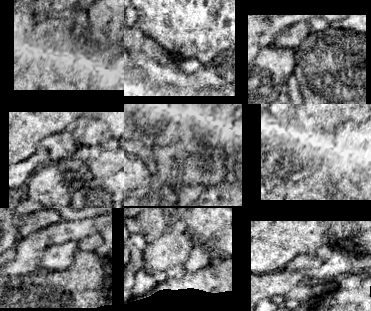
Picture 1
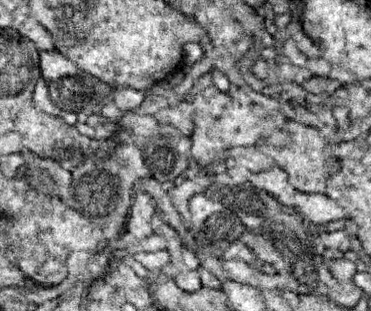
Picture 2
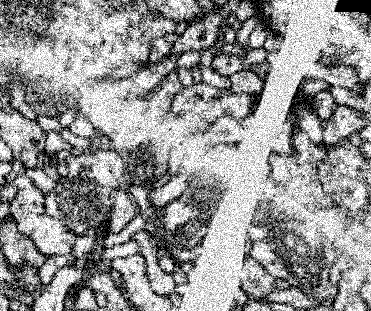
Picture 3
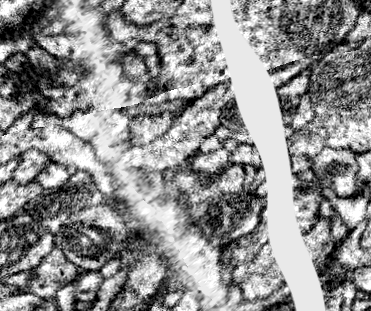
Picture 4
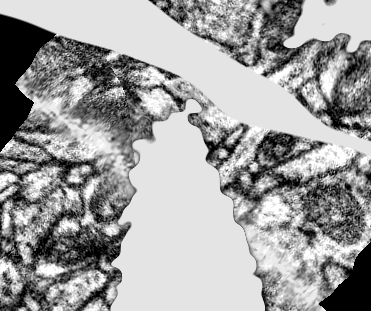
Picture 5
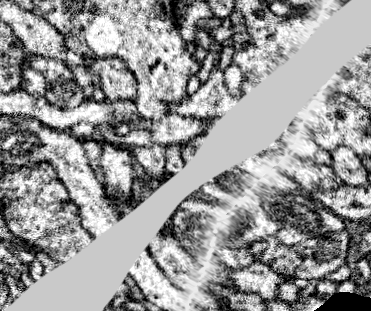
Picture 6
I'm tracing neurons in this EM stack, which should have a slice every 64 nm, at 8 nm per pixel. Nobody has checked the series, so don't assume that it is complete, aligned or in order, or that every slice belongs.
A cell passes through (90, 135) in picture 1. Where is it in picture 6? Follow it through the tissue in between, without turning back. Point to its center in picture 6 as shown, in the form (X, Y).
(348, 167)

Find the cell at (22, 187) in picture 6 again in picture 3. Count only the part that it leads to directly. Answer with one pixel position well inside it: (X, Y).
(17, 248)

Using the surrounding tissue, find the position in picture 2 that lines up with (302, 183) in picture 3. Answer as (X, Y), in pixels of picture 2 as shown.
(313, 177)

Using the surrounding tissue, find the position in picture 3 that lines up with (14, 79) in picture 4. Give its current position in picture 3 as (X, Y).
(316, 86)

